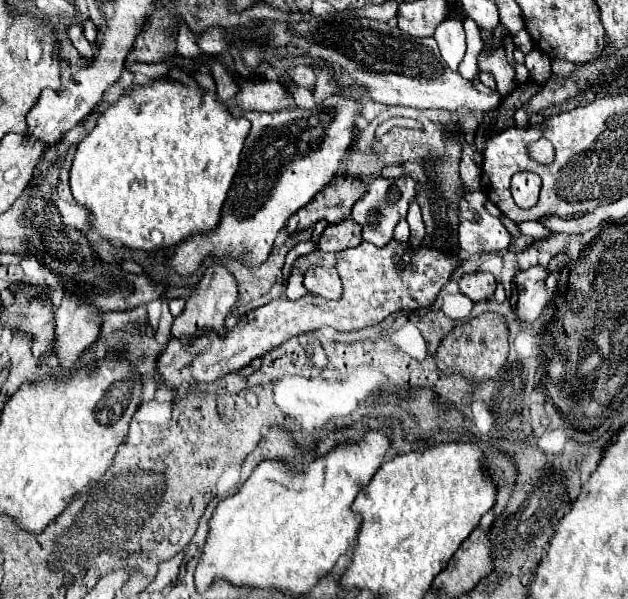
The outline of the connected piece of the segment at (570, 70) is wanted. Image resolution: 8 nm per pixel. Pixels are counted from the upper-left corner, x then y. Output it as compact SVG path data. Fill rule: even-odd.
M553 61L553 75L555 77L559 77L559 79L567 79L567 77L571 77L573 73L577 71L577 65L573 65L573 63L565 63L565 61Z

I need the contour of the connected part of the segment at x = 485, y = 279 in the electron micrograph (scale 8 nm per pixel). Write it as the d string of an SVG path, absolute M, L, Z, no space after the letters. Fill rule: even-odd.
M471 273L471 275L463 275L463 279L459 281L459 289L463 295L467 295L471 301L487 301L491 299L493 291L495 291L495 277L491 273Z

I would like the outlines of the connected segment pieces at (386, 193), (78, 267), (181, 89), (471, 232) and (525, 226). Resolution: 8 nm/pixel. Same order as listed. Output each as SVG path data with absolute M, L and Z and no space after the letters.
M377 177L371 179L367 185L367 193L353 205L351 219L361 225L361 237L363 241L369 241L377 247L385 247L393 239L395 225L407 215L409 205L415 201L417 187L413 177L399 177L399 179L385 179Z
M63 141L45 149L45 157L37 163L33 179L31 179L37 185L37 193L31 197L31 201L27 205L29 223L31 223L31 237L29 237L31 255L39 257L39 261L57 277L57 283L63 285L65 291L85 297L85 303L93 303L95 309L99 309L101 313L131 311L139 305L147 305L153 299L159 299L161 293L165 293L163 283L155 283L149 277L135 275L135 273L125 273L125 277L123 277L121 269L117 269L115 265L105 263L97 257L91 243L87 241L87 237L81 231L71 229L61 221L59 211L55 209L55 203L51 199L51 195L57 189L59 171L61 171L61 163L63 163L63 157L59 155L61 143Z
M201 67L193 77L177 69L171 69L171 75L187 83L155 81L153 87L141 87L135 95L121 97L77 145L71 167L71 193L93 215L89 231L113 247L157 253L181 245L191 235L211 233L221 223L221 209L251 125L247 119L233 119L215 99L215 81L207 67Z
M483 207L477 211L479 221L461 221L459 225L459 245L467 255L481 253L505 253L511 245L511 233L505 225L489 215Z
M527 221L527 223L521 223L519 225L519 231L521 235L527 235L527 237L533 237L533 239L549 239L553 233L541 225L539 221Z

